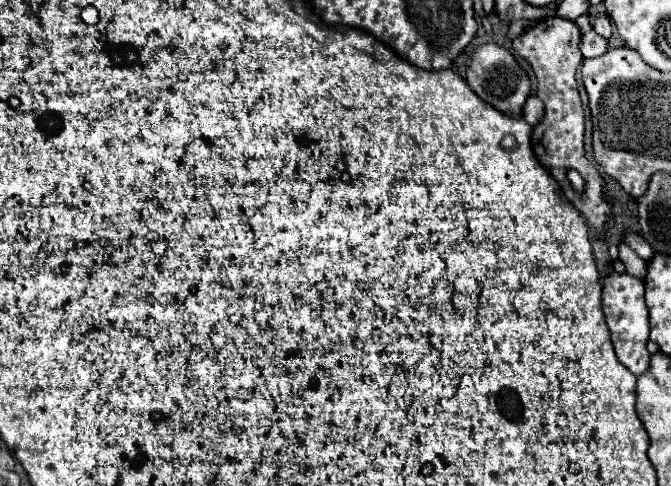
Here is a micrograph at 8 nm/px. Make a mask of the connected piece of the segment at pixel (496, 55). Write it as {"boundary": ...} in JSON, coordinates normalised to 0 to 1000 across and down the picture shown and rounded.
{"boundary":[[[720,91],[702,111],[696,128],[693,165],[717,206],[723,206],[744,230],[756,230],[756,235],[776,235],[779,214],[791,193],[791,169],[785,148],[770,132],[770,123],[759,103],[741,91]]]}

